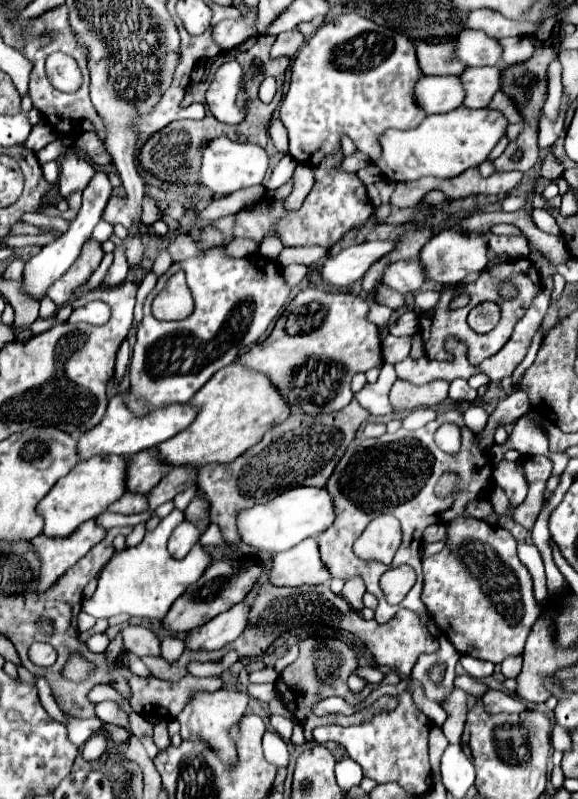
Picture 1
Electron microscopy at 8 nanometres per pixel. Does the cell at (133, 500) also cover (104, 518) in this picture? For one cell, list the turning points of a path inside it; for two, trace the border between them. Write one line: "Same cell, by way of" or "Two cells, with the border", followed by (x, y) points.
Two cells, with the border (107, 510), (113, 513), (123, 515), (141, 514), (148, 510)

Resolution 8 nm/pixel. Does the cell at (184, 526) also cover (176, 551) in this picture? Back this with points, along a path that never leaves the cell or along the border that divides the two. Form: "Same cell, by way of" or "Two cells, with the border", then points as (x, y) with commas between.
Same cell, by way of (183, 540)

